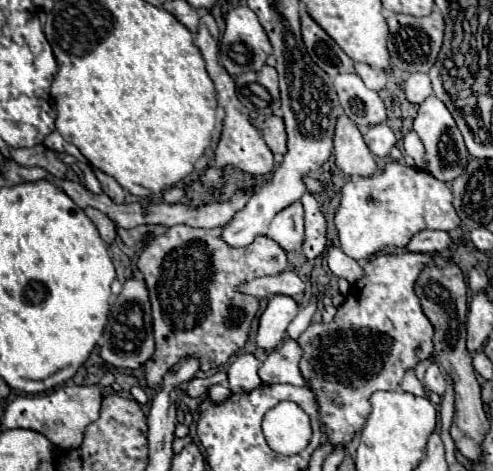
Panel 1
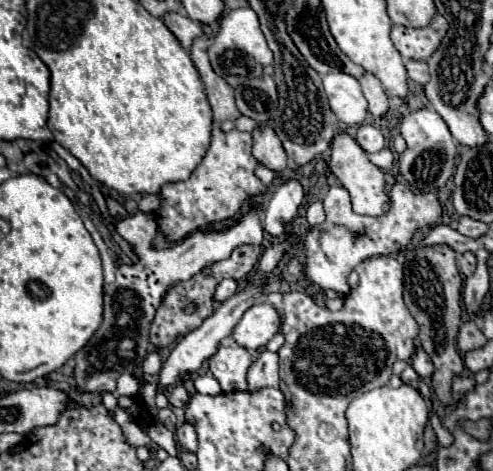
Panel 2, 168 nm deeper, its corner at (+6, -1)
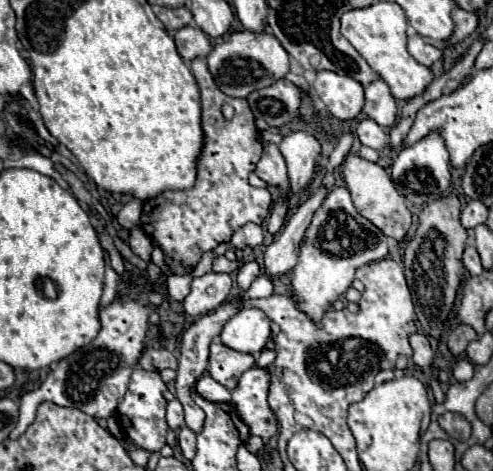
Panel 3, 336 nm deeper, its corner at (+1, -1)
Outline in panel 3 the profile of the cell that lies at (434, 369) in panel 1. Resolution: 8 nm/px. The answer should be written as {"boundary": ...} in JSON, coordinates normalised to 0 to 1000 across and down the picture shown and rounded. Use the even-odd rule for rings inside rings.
{"boundary":[[[840,707],[832,711],[832,732],[836,732],[836,766],[852,779],[852,783],[868,783],[876,775],[876,741],[872,741],[872,728],[868,728],[868,715],[856,711],[856,707]]]}

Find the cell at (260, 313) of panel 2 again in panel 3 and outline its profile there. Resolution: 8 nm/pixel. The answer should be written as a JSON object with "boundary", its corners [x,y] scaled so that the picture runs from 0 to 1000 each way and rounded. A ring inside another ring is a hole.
{"boundary":[[[527,656],[483,660],[450,699],[446,724],[487,749],[523,754],[548,720],[548,677]]]}

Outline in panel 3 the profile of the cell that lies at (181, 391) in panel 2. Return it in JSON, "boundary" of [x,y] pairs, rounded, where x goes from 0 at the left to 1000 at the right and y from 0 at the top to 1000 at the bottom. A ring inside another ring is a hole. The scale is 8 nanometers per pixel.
{"boundary":[[[353,847],[353,851],[341,856],[337,898],[341,898],[341,907],[345,907],[349,915],[357,915],[357,911],[365,911],[365,907],[373,902],[373,873],[369,873],[369,860],[365,860],[361,847]]]}

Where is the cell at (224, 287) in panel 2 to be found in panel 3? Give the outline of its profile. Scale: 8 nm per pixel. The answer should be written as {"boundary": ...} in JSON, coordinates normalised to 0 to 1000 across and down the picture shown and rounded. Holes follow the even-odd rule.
{"boundary":[[[418,580],[394,588],[385,601],[385,622],[373,631],[373,660],[389,673],[410,673],[454,643],[471,614],[471,588],[458,580]]]}

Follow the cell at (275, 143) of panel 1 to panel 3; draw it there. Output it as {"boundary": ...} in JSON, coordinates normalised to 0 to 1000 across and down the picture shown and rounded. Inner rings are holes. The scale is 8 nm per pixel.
{"boundary":[[[535,308],[535,325],[519,350],[515,363],[531,384],[540,384],[548,397],[580,401],[584,397],[584,363],[580,363],[580,342],[564,316],[564,308]]]}

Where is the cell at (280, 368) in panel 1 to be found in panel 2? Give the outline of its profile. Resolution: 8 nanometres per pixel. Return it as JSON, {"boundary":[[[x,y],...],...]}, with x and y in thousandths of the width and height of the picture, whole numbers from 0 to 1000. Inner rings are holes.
{"boundary":[[[533,745],[521,766],[509,771],[501,792],[505,830],[529,822],[566,822],[566,754],[554,745]]]}

